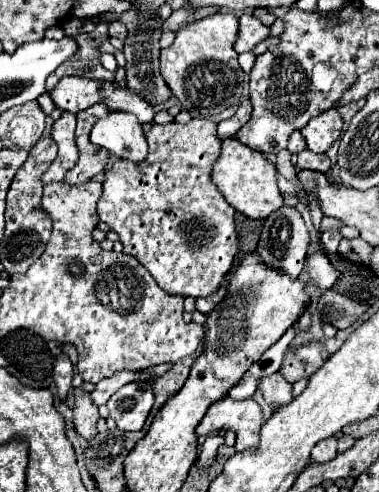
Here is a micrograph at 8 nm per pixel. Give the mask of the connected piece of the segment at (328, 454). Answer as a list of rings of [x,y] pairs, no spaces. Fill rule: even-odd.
[[[328,437],[328,439],[322,439],[320,443],[316,443],[316,447],[312,449],[312,459],[316,463],[328,463],[336,457],[336,447],[338,447],[338,441],[336,437]]]

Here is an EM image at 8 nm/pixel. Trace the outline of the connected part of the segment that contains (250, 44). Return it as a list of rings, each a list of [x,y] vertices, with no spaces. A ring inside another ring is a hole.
[[[242,15],[240,17],[240,33],[234,49],[238,53],[252,51],[258,43],[266,41],[270,37],[270,27],[262,25],[254,15]]]

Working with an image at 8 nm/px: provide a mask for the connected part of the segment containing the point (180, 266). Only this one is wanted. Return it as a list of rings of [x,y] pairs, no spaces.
[[[196,119],[186,125],[168,123],[152,125],[146,133],[148,155],[144,163],[118,159],[104,175],[104,193],[98,199],[100,221],[108,223],[118,233],[124,253],[136,257],[156,279],[156,283],[174,295],[208,297],[212,295],[224,275],[230,271],[234,255],[238,253],[238,235],[234,229],[234,207],[224,199],[212,183],[212,163],[220,157],[222,141],[216,135],[216,123],[210,119]]]

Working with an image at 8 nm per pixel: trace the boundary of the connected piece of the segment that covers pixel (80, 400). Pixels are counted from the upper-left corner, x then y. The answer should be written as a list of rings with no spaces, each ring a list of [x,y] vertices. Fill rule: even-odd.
[[[74,389],[74,397],[76,397],[76,405],[74,405],[74,425],[76,431],[84,437],[84,439],[94,439],[96,437],[96,421],[100,419],[98,415],[98,407],[92,403],[90,393],[86,393],[84,389]]]

